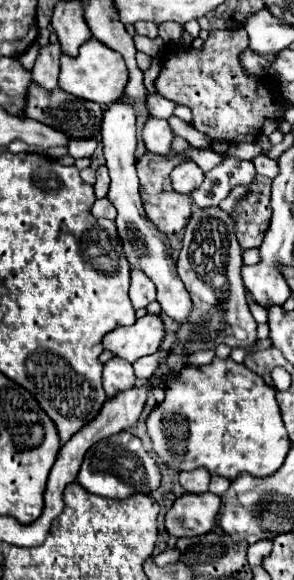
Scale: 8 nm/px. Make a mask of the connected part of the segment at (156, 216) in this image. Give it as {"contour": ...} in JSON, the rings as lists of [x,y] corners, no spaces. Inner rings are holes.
{"contour":[[[145,152],[143,158],[139,160],[137,164],[137,174],[139,174],[139,180],[141,180],[141,198],[143,198],[143,208],[149,216],[149,220],[163,232],[163,234],[177,234],[179,230],[185,228],[189,216],[191,216],[191,198],[189,196],[183,196],[183,194],[177,194],[173,188],[171,188],[171,180],[169,180],[169,172],[175,168],[175,164],[183,162],[187,158],[183,156],[177,156],[177,158],[163,158],[159,154],[151,154],[151,152]]]}

